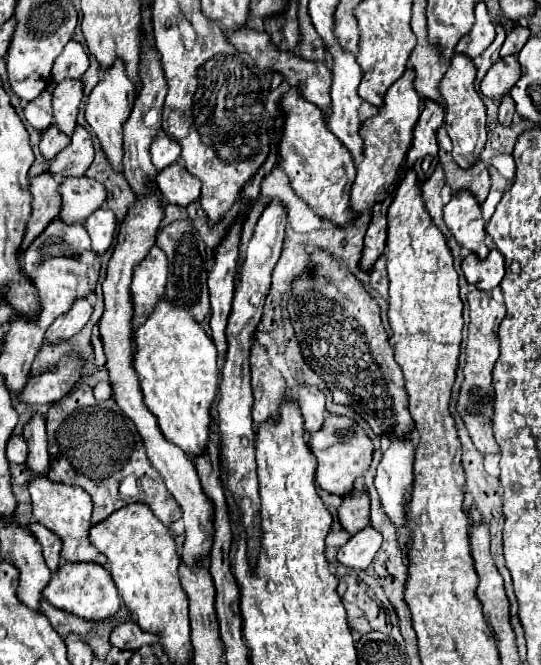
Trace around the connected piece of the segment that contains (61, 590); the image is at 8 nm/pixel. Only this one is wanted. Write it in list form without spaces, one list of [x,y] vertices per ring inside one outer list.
[[[62,562],[42,594],[52,606],[56,606],[64,612],[70,612],[74,616],[80,616],[84,620],[90,620],[90,622],[108,620],[120,608],[118,590],[112,584],[110,574],[100,564],[92,564],[92,562],[84,562],[84,564]]]

